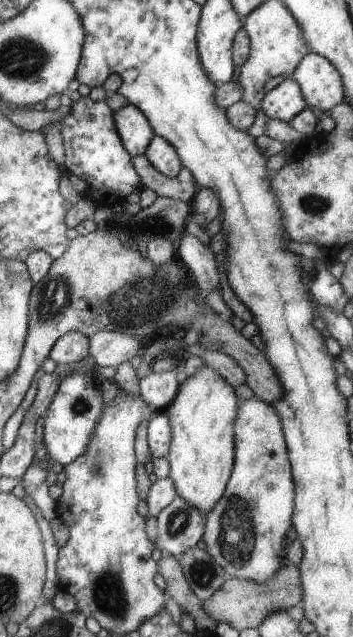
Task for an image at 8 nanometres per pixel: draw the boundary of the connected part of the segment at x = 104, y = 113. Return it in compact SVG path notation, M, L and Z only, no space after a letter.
M81 96L70 107L70 113L60 122L65 149L64 167L69 174L86 183L86 197L96 206L111 207L140 192L144 187L116 131L112 109L104 100L93 101L89 96Z

